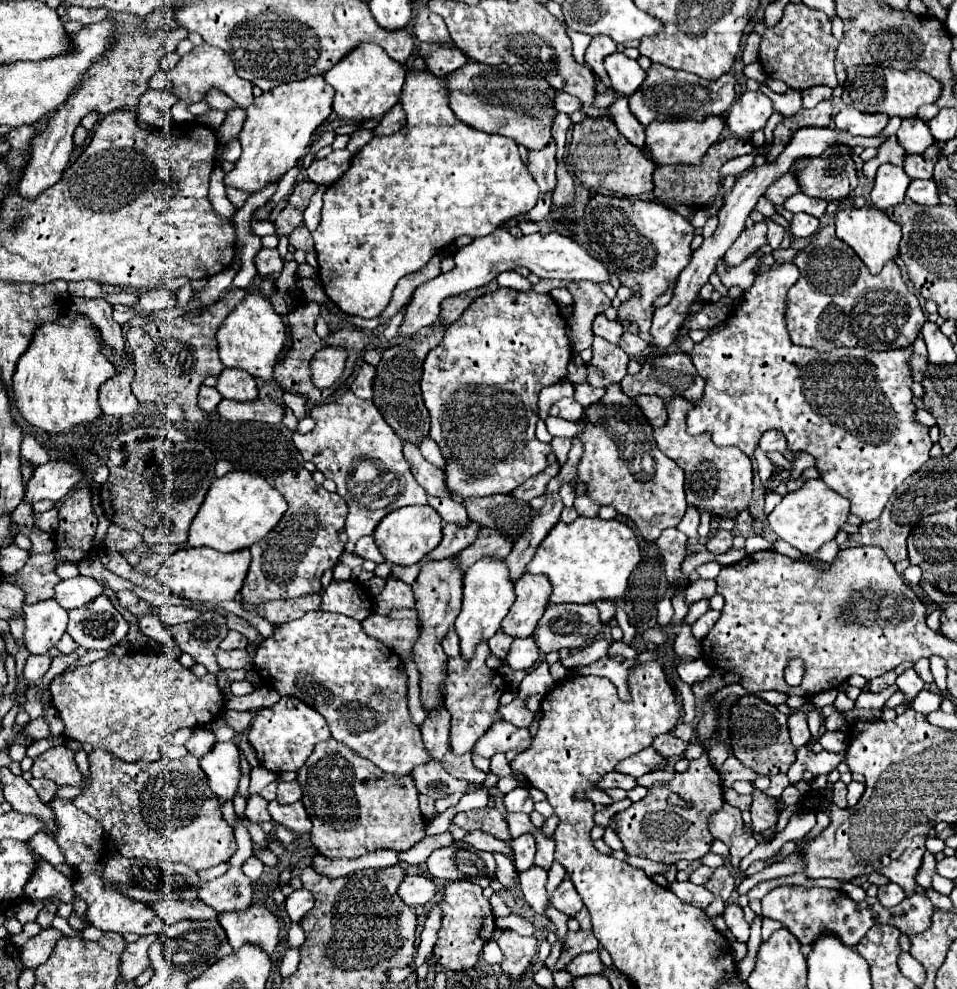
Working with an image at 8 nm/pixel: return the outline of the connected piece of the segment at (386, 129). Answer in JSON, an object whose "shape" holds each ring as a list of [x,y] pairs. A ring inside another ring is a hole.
{"shape":[[[396,103],[394,109],[390,109],[390,113],[384,115],[384,119],[374,129],[374,133],[376,135],[392,135],[404,127],[404,121],[406,121],[406,113],[402,109],[402,103]]]}

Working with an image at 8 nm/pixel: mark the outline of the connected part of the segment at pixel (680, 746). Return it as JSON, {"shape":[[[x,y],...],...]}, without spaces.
{"shape":[[[664,733],[664,735],[660,735],[660,737],[654,739],[652,747],[654,747],[662,757],[668,759],[668,757],[674,757],[674,755],[682,755],[684,749],[686,749],[686,743],[684,743],[682,739],[678,739],[678,737],[674,737],[672,733]]]}

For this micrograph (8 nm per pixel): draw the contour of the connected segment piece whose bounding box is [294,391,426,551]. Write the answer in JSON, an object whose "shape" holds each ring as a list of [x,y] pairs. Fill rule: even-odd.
{"shape":[[[346,391],[332,403],[316,405],[310,417],[316,421],[314,431],[306,435],[296,433],[294,445],[300,449],[304,461],[314,463],[326,479],[336,483],[336,493],[348,503],[348,551],[354,551],[360,537],[374,535],[374,529],[388,513],[406,505],[426,503],[426,493],[416,485],[410,465],[404,459],[402,439],[392,433],[392,427],[380,417],[380,411],[370,399],[360,399],[352,391]]]}

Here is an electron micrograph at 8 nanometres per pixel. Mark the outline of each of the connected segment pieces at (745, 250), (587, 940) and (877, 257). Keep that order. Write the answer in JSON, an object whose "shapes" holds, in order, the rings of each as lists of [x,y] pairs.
{"shapes":[[[[754,223],[754,227],[744,229],[744,233],[740,233],[740,237],[732,243],[732,247],[728,249],[728,253],[724,255],[728,265],[740,265],[746,257],[750,257],[756,249],[760,249],[762,245],[766,245],[766,223]]],[[[576,931],[576,933],[568,933],[566,935],[566,949],[562,951],[554,971],[562,971],[566,969],[566,965],[580,953],[586,953],[586,951],[596,951],[600,947],[600,943],[596,941],[596,937],[592,933],[586,933],[586,931]]],[[[866,205],[862,209],[858,209],[858,207],[840,209],[834,215],[834,223],[836,223],[838,239],[848,243],[856,251],[856,255],[866,263],[870,273],[880,273],[888,259],[896,259],[902,231],[900,231],[900,225],[896,225],[884,211],[880,211],[872,205]]]]}

